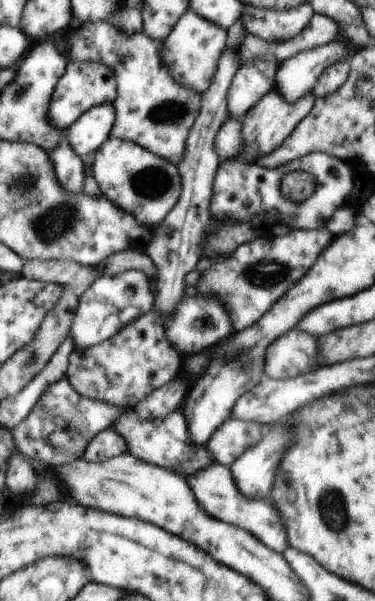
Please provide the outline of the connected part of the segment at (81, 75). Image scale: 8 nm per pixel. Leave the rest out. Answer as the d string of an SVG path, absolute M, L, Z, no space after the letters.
M90 61L68 63L66 73L62 75L62 79L58 81L58 85L54 89L47 116L50 118L51 125L54 124L62 131L66 131L73 121L76 121L91 107L103 103L112 104L117 97L117 79L106 65L100 65L100 63L94 63L94 61L92 63Z

